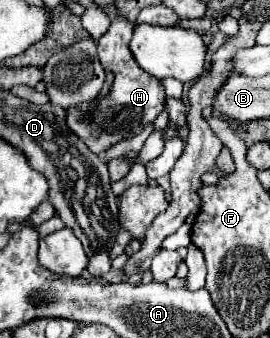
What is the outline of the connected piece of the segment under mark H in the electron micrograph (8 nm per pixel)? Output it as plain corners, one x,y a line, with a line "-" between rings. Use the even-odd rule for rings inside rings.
117,16
111,20
109,30
97,40
97,54
99,60
103,64
103,68
113,70
115,72
115,82
111,92
101,100
101,102
89,102
85,106
77,106
77,108
69,108
67,110
67,124
69,128
87,144
87,148
95,154
109,150
113,144
117,144
123,138
131,138
137,136
145,124
153,122
157,118
157,114
165,108
165,88
161,84
161,80
153,78
151,74
147,74
145,70
141,70
129,50
129,42
133,36
133,24
123,18
-
87,112
91,112
91,120
85,116

